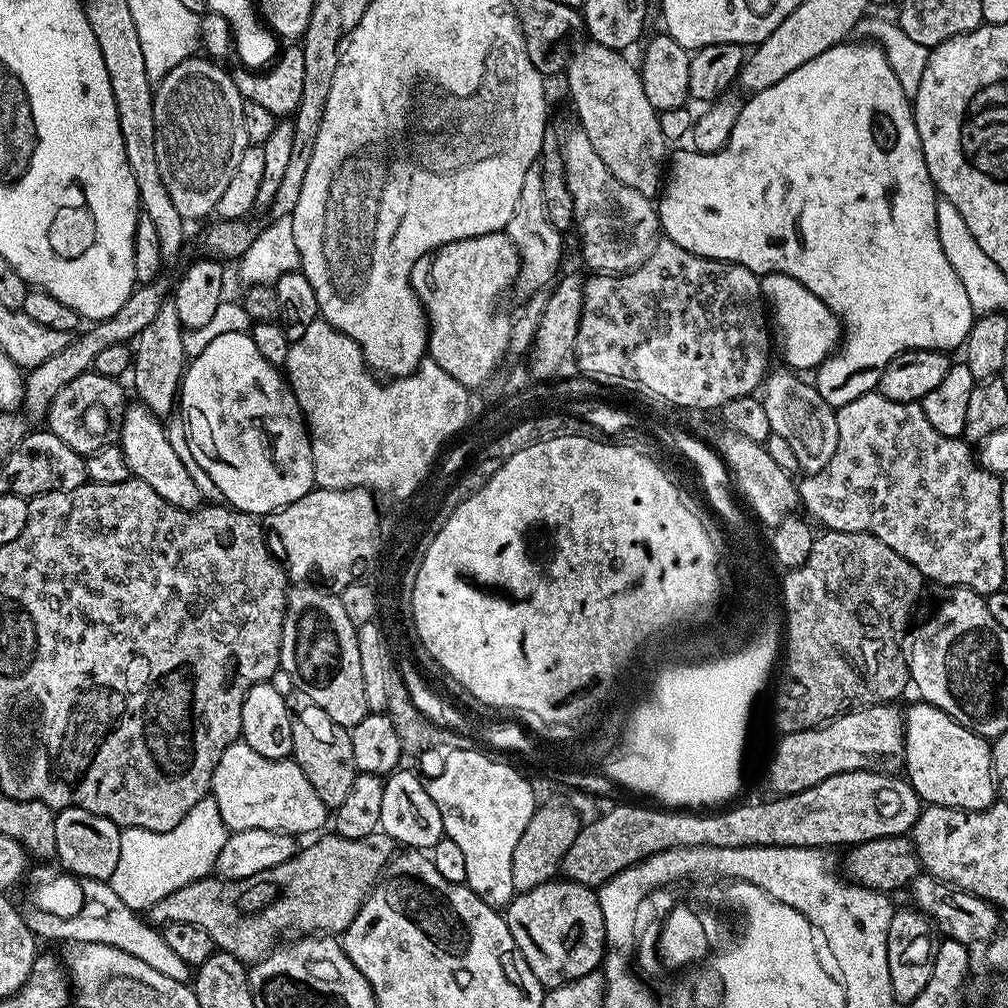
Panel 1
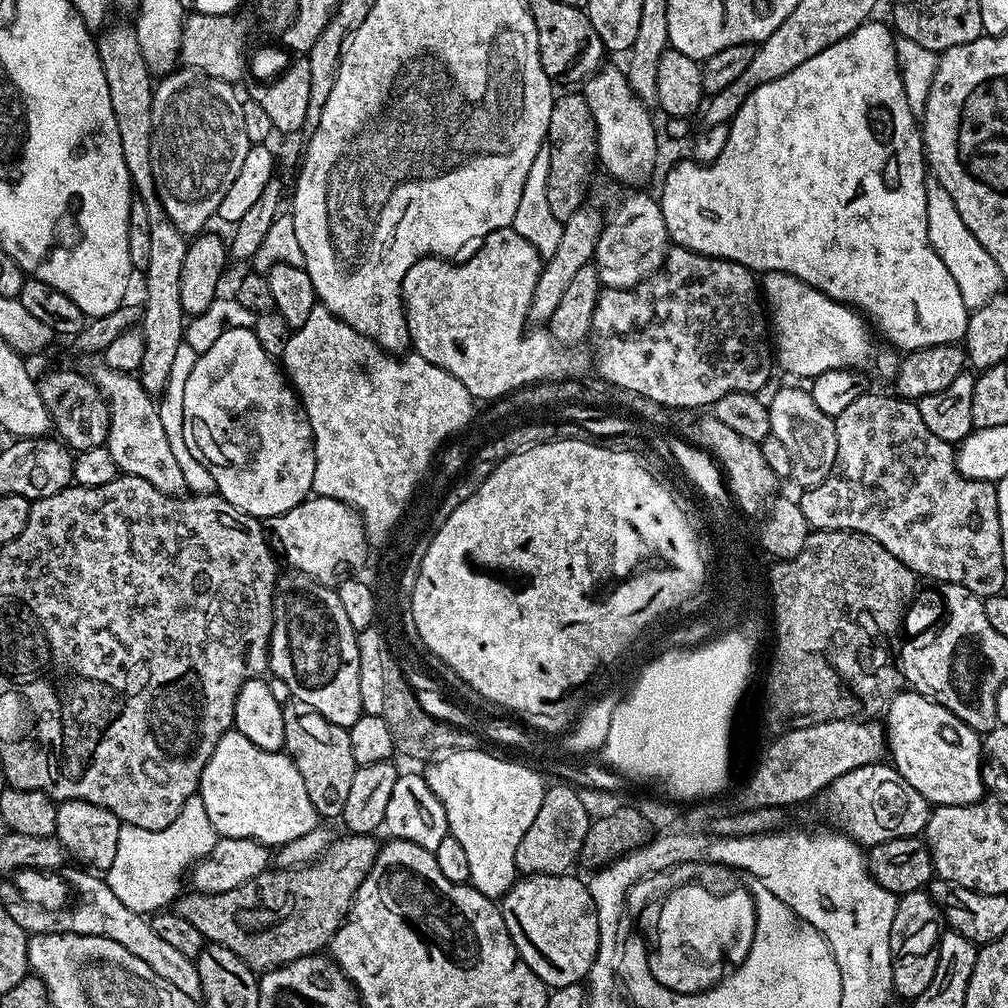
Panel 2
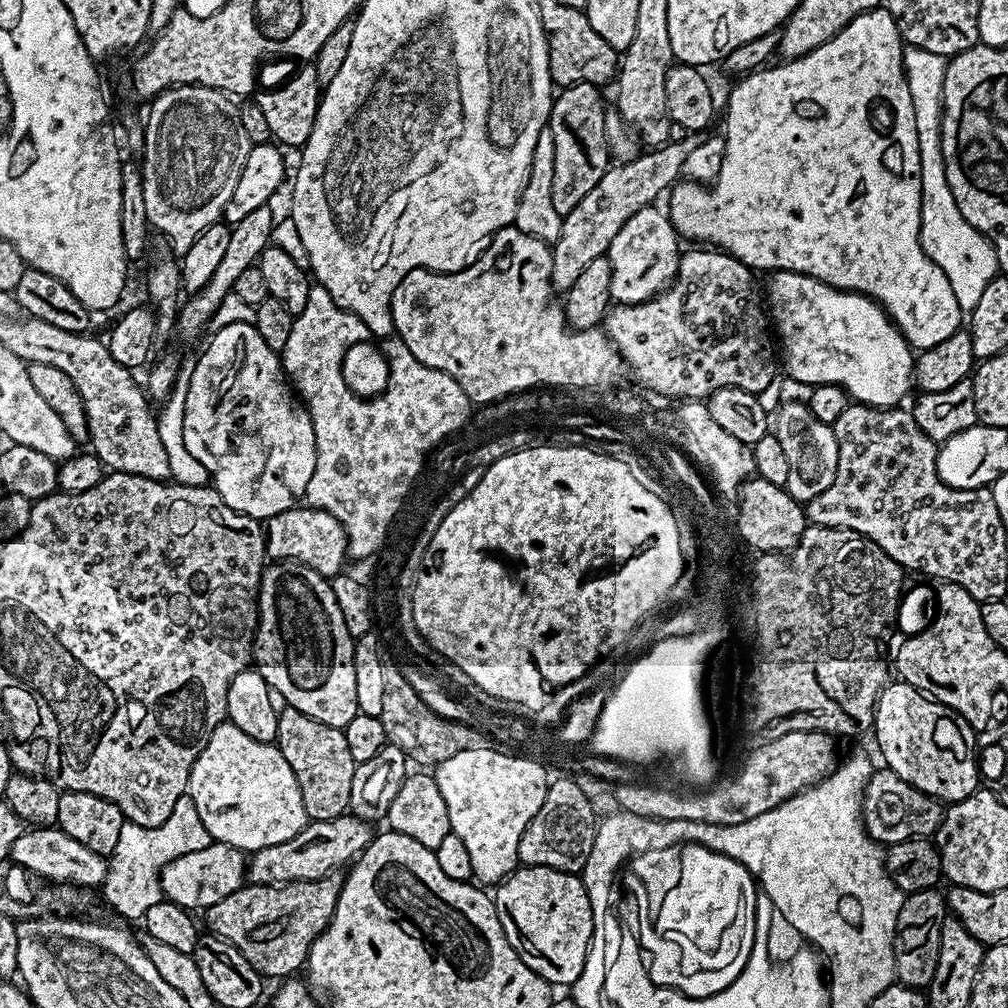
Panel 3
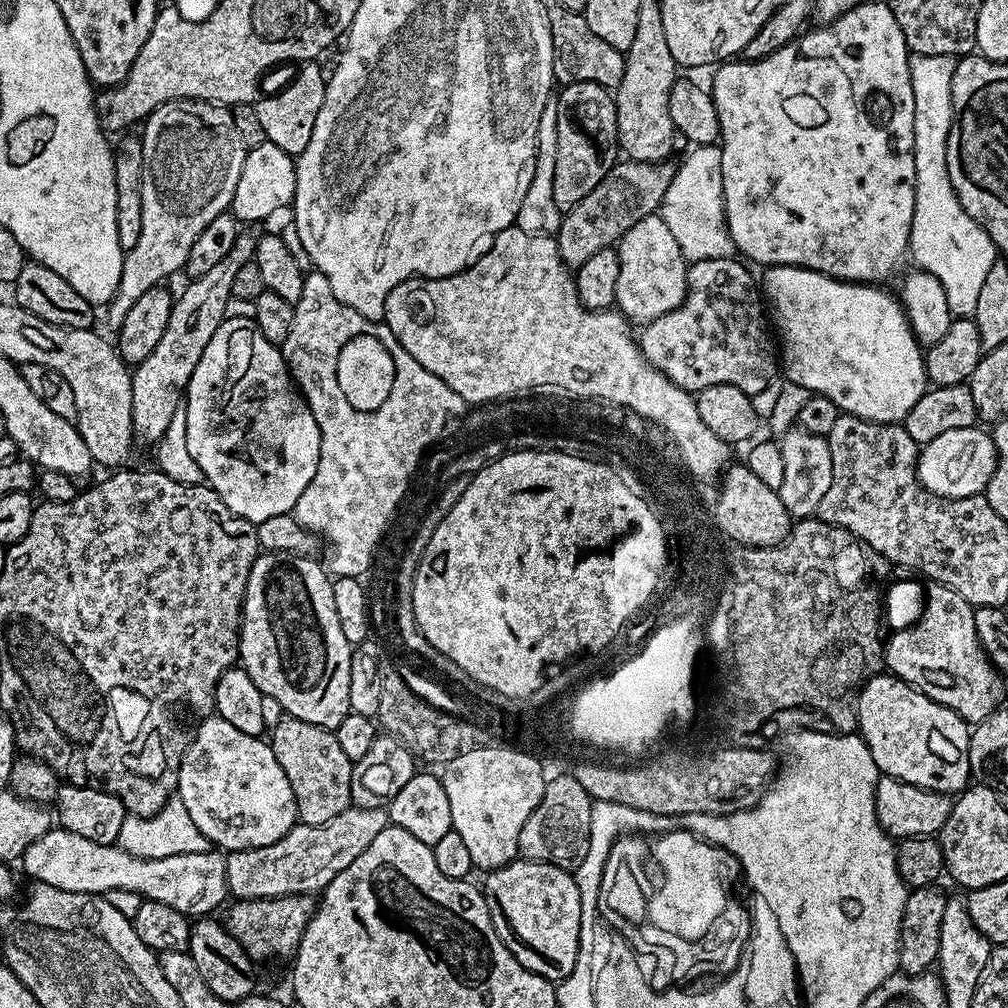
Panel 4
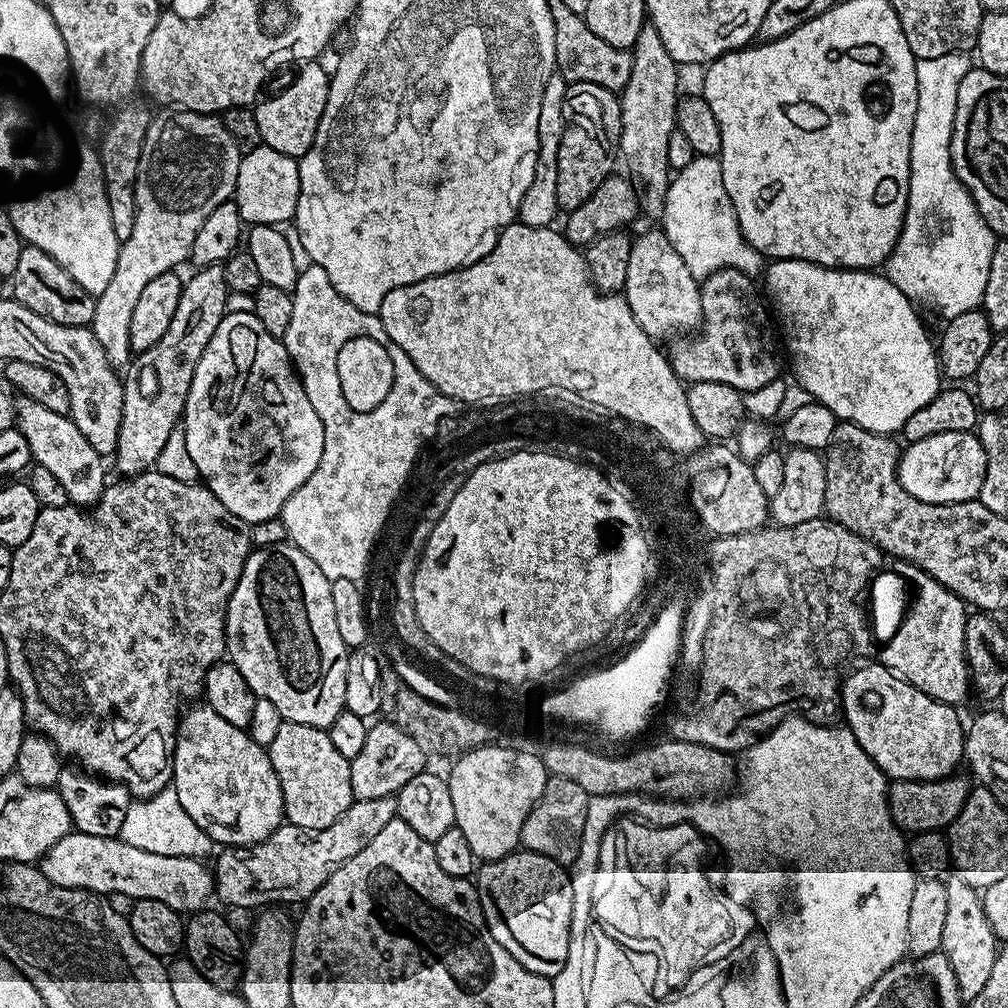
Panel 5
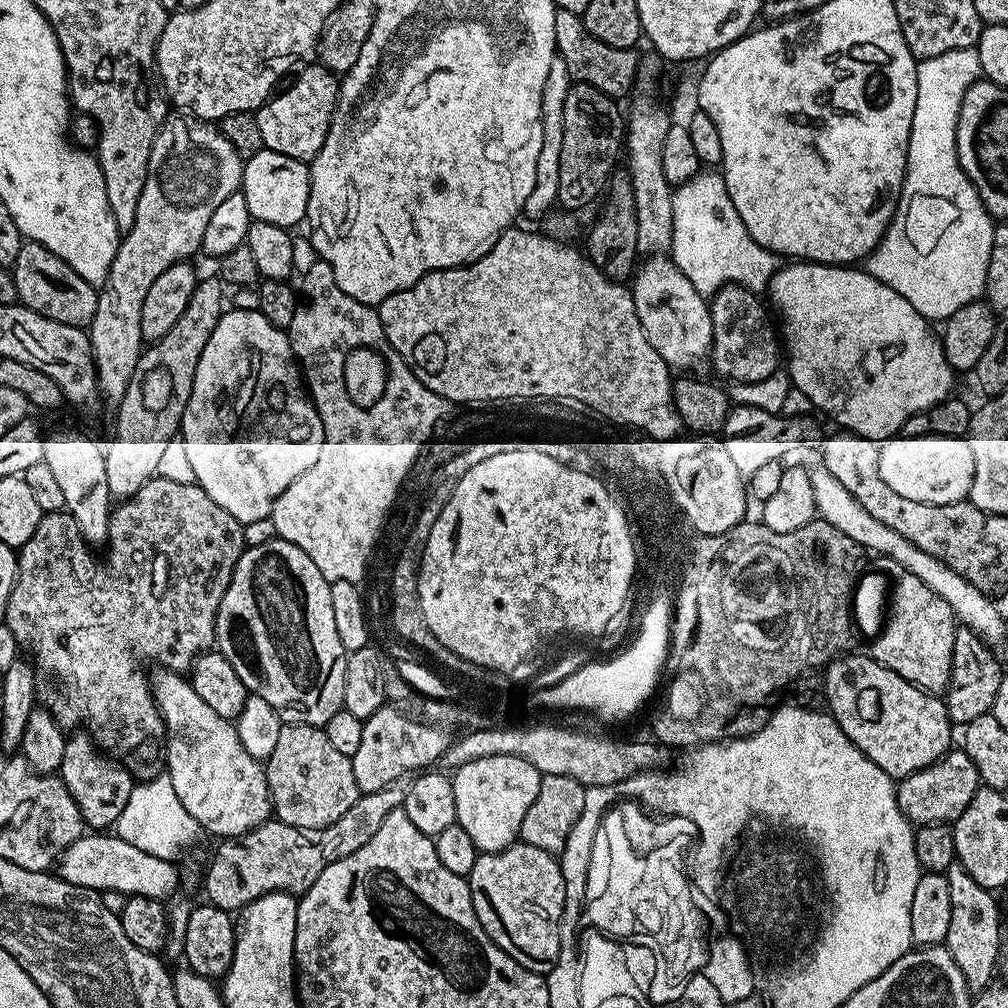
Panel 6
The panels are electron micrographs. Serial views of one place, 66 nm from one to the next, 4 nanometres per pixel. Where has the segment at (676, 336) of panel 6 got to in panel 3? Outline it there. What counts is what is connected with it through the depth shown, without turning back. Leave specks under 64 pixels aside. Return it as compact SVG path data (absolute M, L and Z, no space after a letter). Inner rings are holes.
M658 207L638 210L628 220L627 227L620 229L610 242L606 255L610 262L610 294L616 304L641 304L651 300L676 277L682 255L681 241L667 211Z

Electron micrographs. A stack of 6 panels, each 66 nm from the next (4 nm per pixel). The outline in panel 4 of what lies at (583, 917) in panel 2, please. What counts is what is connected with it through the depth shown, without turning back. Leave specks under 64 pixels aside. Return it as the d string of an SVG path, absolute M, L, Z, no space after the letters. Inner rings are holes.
M517 858L506 866L491 869L482 883L482 891L486 898L486 906L490 914L490 922L494 922L494 930L498 938L534 974L553 982L565 980L574 970L580 953L580 931L582 930L582 914L585 904L582 894L576 885L576 877L567 868L559 868L546 862L534 862Z

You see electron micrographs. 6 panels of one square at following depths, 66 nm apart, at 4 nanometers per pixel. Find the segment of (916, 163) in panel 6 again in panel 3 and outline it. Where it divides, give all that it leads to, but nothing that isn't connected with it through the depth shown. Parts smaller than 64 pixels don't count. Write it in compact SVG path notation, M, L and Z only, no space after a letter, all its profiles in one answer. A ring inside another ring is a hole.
M905 47L904 49L904 77L908 80L910 98L914 102L914 126L918 130L918 154L920 155L920 165L922 166L922 222L920 223L922 250L940 267L942 274L946 274L946 278L950 278L950 286L954 289L954 298L958 298L958 306L961 313L971 314L974 306L978 306L978 298L982 298L982 290L986 290L987 284L998 275L998 265L996 262L996 251L992 249L992 244L982 233L974 230L974 226L970 226L970 222L966 222L966 218L962 218L962 210L958 210L958 202L954 202L954 194L950 194L950 182L946 182L946 166L942 158L942 142L940 141L940 118L944 114L944 79L946 78L947 69L948 60L938 54L930 54L930 50L909 47Z

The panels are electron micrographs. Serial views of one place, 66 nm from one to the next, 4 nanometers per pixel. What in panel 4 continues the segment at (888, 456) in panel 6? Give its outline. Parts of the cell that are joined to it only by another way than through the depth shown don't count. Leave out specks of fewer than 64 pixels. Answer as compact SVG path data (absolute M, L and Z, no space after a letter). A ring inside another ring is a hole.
M980 426L962 430L946 430L934 442L919 449L916 461L916 479L924 489L935 496L966 498L979 496L985 491L996 469L996 444Z

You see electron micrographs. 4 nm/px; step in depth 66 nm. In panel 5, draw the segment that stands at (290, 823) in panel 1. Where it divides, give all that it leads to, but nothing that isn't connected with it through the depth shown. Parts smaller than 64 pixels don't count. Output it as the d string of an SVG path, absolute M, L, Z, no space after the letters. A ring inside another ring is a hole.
M201 706L201 708L192 708L188 713L186 712L179 717L176 730L176 748L172 751L171 787L176 789L178 802L182 802L186 814L190 814L190 818L194 818L194 822L198 822L198 826L202 826L202 830L217 845L235 846L238 844L257 844L262 842L267 836L274 834L274 830L278 830L281 824L285 823L282 786L278 782L278 774L274 774L274 766L270 762L265 745L254 742L251 735L245 729L238 726L230 726L230 722L226 722L226 718L222 718L213 708Z

